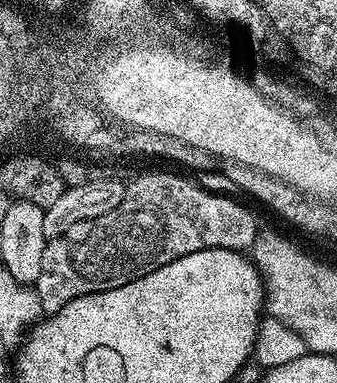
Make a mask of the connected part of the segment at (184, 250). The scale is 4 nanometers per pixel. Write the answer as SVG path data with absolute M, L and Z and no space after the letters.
M157 170L154 174L141 174L134 180L130 186L124 187L121 203L111 212L103 216L95 216L91 220L79 220L79 224L71 224L67 232L63 232L57 238L50 238L46 241L43 248L43 260L41 261L41 271L35 283L35 289L39 296L39 304L46 315L59 312L71 300L79 296L88 294L98 294L104 290L117 290L123 284L139 280L139 276L147 276L147 272L155 272L155 268L163 268L163 264L171 264L171 260L179 260L179 256L191 256L191 252L203 252L204 250L235 250L245 252L252 247L253 242L257 239L259 227L257 227L257 218L241 202L236 202L233 198L228 198L225 194L212 194L209 190L204 190L197 182L192 182L189 178L184 178L181 174L164 174L163 171Z

